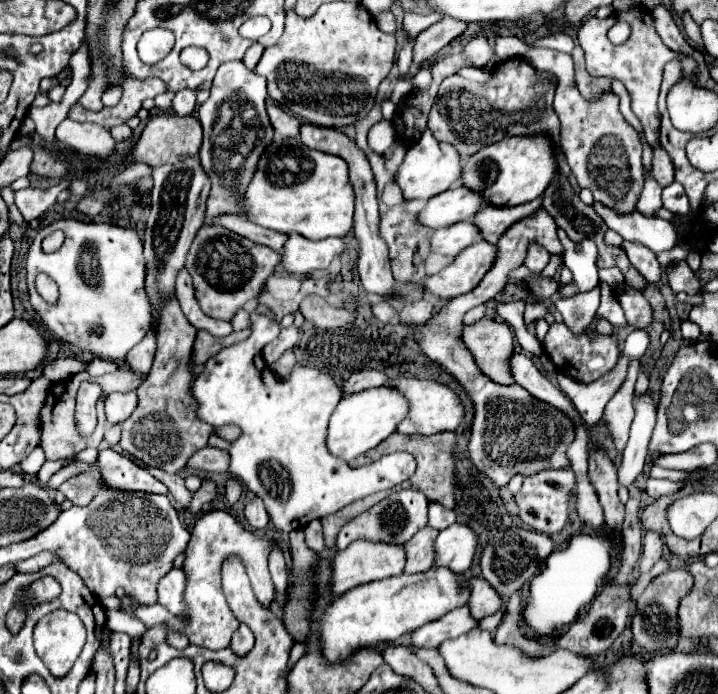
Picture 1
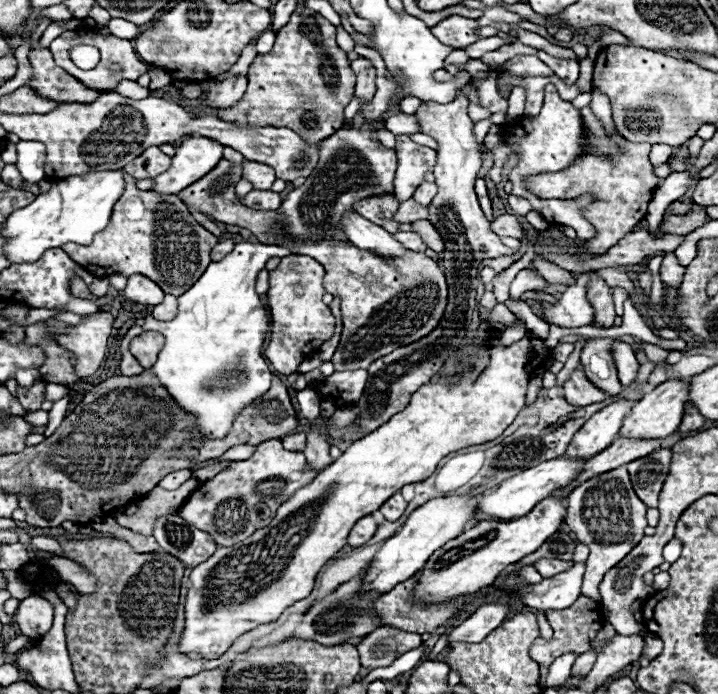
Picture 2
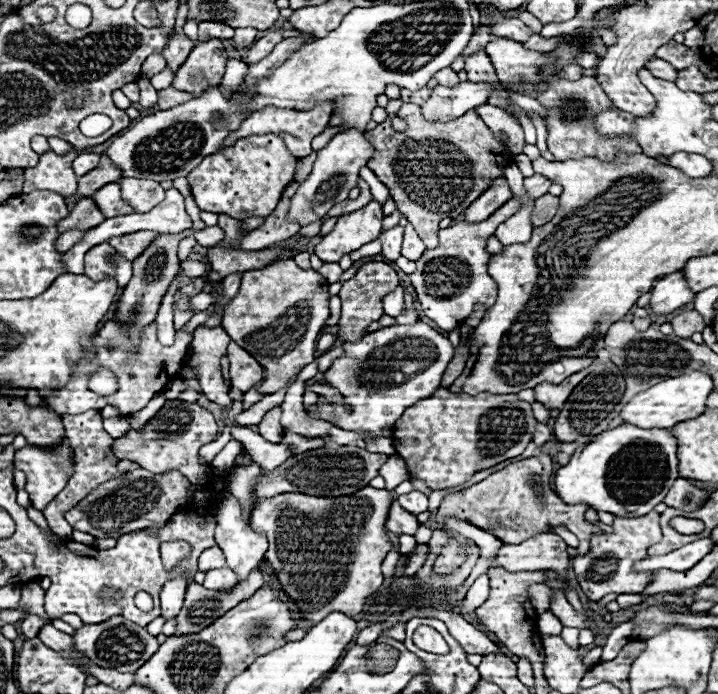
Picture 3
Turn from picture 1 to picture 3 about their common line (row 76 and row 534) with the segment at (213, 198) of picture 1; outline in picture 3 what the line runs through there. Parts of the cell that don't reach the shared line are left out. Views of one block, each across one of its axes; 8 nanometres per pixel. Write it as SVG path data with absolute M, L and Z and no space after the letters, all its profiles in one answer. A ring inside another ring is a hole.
M226 492L222 500L224 502L220 502L220 508L216 512L216 544L222 548L228 568L232 568L240 580L246 580L248 572L252 568L258 568L258 564L264 560L264 554L268 550L268 540L264 534L256 532L250 526L250 522L242 518L242 506L230 492Z

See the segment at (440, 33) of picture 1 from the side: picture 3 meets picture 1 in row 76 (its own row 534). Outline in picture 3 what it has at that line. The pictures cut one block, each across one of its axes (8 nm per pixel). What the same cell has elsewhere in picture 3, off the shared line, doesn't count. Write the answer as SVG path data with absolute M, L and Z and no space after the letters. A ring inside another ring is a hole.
M396 498L392 500L388 518L386 518L386 530L388 532L396 532L396 534L410 534L414 536L418 530L418 520L416 516L412 516L410 512L404 512L404 508L400 508L400 504L396 504Z

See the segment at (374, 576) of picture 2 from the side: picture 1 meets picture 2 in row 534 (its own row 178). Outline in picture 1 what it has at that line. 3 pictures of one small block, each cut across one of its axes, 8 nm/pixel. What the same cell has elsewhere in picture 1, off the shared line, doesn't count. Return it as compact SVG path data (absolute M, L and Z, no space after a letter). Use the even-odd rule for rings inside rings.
M426 129L424 136L406 152L402 164L398 166L398 172L394 176L396 184L402 190L404 200L414 200L414 198L422 198L428 200L444 190L450 188L450 184L460 180L460 172L462 172L462 160L458 158L456 148L452 148L450 144L438 142L430 130Z

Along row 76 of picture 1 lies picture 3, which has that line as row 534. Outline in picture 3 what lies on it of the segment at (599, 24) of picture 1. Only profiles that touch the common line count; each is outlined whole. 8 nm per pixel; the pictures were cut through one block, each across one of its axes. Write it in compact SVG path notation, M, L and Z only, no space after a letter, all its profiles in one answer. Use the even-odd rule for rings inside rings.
M652 510L646 516L640 518L614 518L614 534L604 536L592 536L590 540L590 552L572 558L572 568L576 572L576 580L582 588L582 592L598 602L606 594L640 594L644 590L644 584L648 582L652 572L634 572L634 562L646 558L646 550L662 540L662 530L658 526L660 514Z

